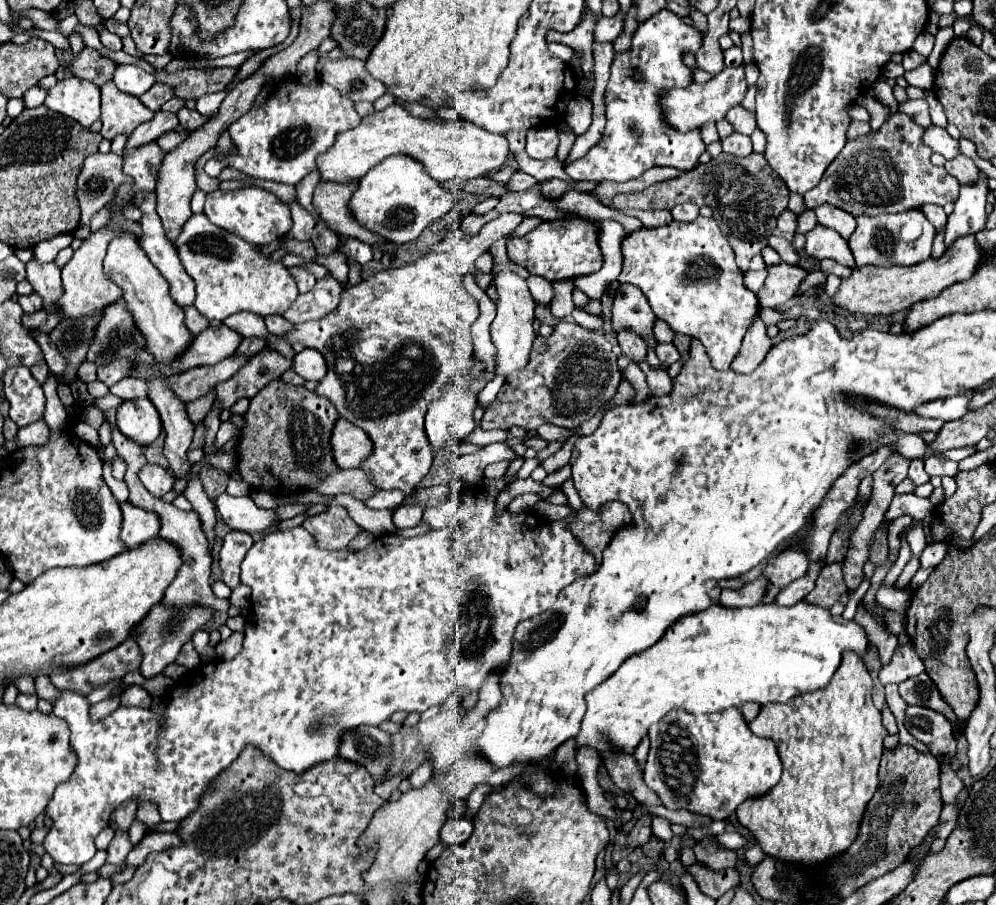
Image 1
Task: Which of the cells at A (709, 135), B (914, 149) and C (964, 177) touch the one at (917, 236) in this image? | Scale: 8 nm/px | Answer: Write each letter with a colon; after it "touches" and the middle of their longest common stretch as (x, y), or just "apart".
A: apart
B: touches (888, 213)
C: apart

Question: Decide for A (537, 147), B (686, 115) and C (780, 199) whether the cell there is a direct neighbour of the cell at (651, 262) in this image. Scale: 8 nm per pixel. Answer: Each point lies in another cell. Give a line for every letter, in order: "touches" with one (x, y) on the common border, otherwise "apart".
A: apart
B: apart
C: touches (728, 243)

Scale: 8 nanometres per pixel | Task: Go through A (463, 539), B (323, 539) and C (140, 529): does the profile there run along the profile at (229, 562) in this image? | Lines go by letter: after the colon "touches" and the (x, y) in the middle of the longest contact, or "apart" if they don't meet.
A: touches (242, 561)
B: apart
C: apart

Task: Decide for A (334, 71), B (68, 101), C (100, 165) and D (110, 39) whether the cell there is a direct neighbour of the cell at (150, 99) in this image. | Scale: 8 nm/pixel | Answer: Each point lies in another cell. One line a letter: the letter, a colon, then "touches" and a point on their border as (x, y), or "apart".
A: apart
B: apart
C: apart
D: apart

